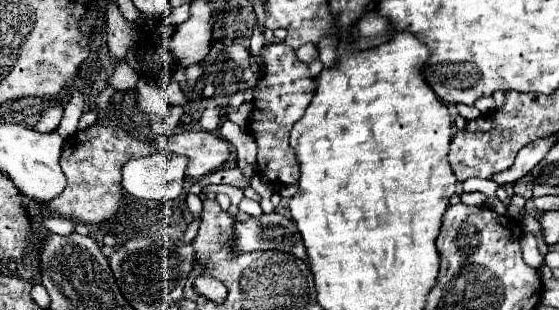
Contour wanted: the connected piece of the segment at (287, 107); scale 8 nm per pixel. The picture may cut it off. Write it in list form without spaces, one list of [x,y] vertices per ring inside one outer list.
[[[285,42],[267,44],[263,54],[263,70],[261,82],[255,86],[255,100],[253,100],[253,116],[249,130],[257,142],[257,170],[269,182],[277,186],[289,186],[299,180],[299,166],[289,146],[289,130],[293,124],[303,116],[307,110],[313,94],[315,94],[315,78],[311,76],[307,64],[303,64],[291,46]]]

